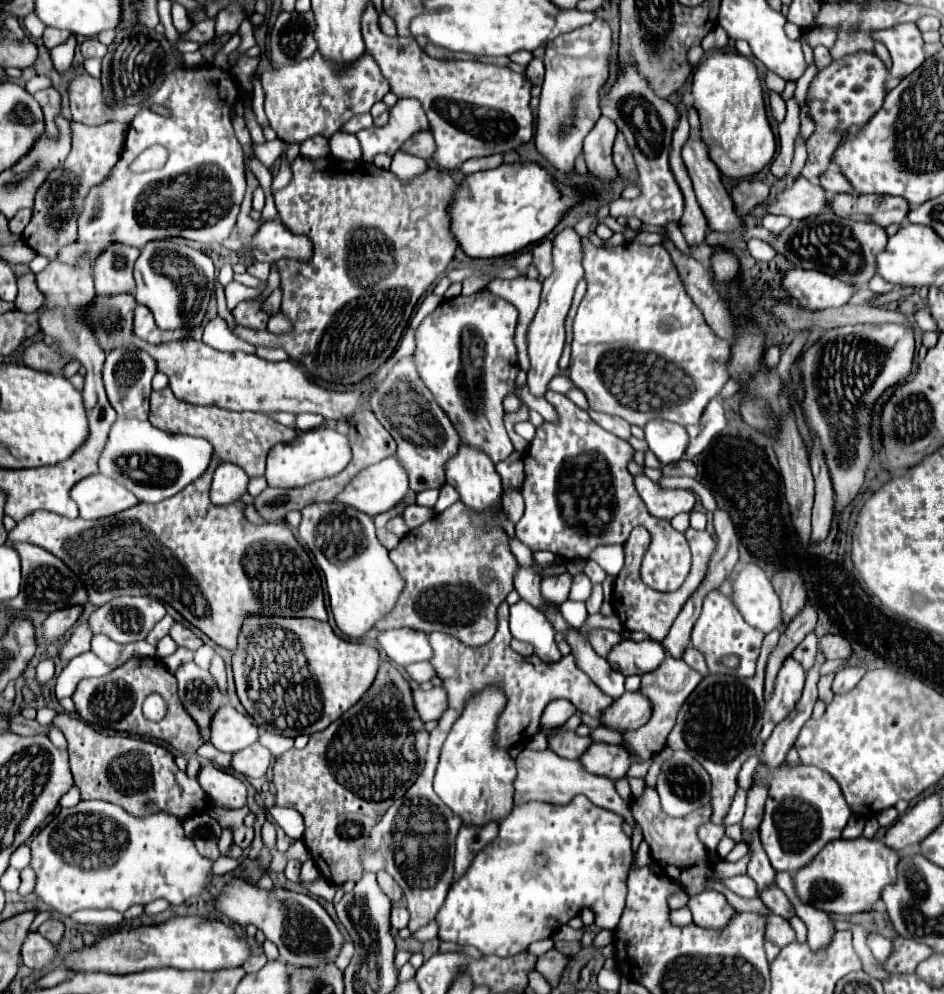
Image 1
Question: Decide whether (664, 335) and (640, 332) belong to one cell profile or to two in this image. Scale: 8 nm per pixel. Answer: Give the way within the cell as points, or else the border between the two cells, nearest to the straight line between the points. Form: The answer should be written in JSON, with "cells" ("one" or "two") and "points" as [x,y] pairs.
{"cells":"one","points":[[652,332]]}

